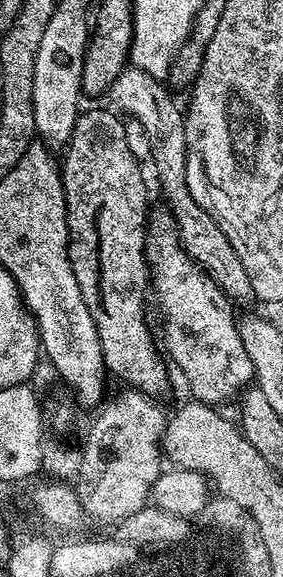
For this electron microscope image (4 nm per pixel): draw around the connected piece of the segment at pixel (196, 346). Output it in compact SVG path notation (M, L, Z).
M160 208L160 210L152 209L150 211L149 217L146 222L146 258L148 265L151 267L151 274L153 277L153 286L155 282L155 294L159 297L159 306L163 309L163 336L167 340L167 350L166 353L169 355L171 353L170 361L173 363L175 361L175 366L177 369L183 373L183 378L187 381L187 386L191 389L190 397L196 402L205 402L208 404L220 404L219 402L227 402L231 397L238 395L240 391L244 389L254 379L255 369L253 368L253 360L249 360L249 352L245 352L245 344L241 340L239 335L239 323L237 321L237 314L231 311L233 308L233 302L223 294L221 288L218 287L217 283L211 278L210 275L196 263L189 255L183 250L183 246L179 241L179 227L177 226L177 220L166 208Z

